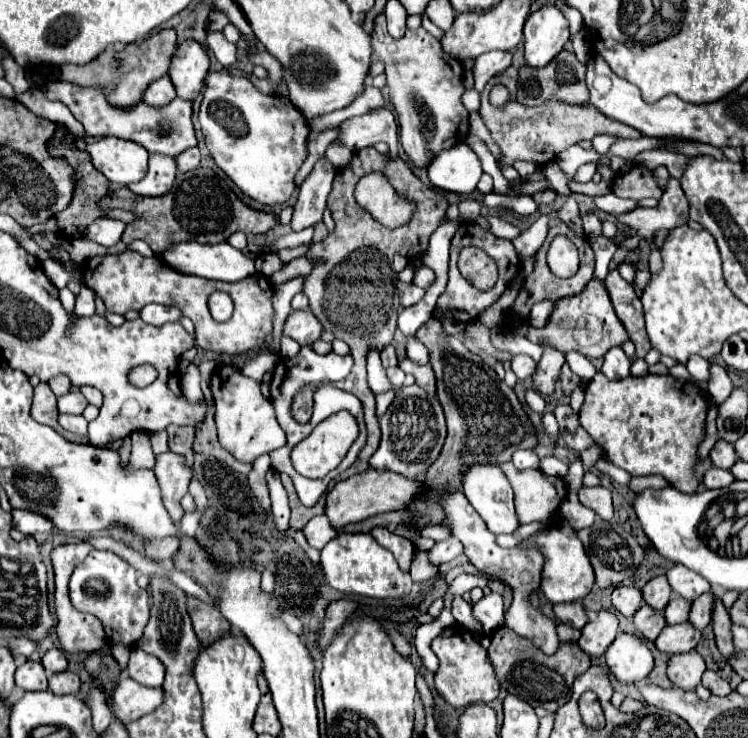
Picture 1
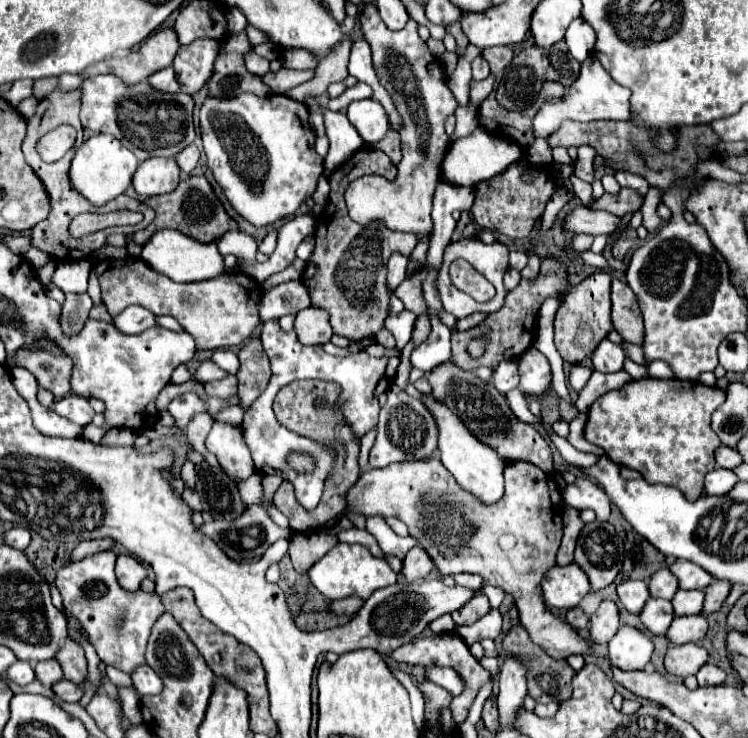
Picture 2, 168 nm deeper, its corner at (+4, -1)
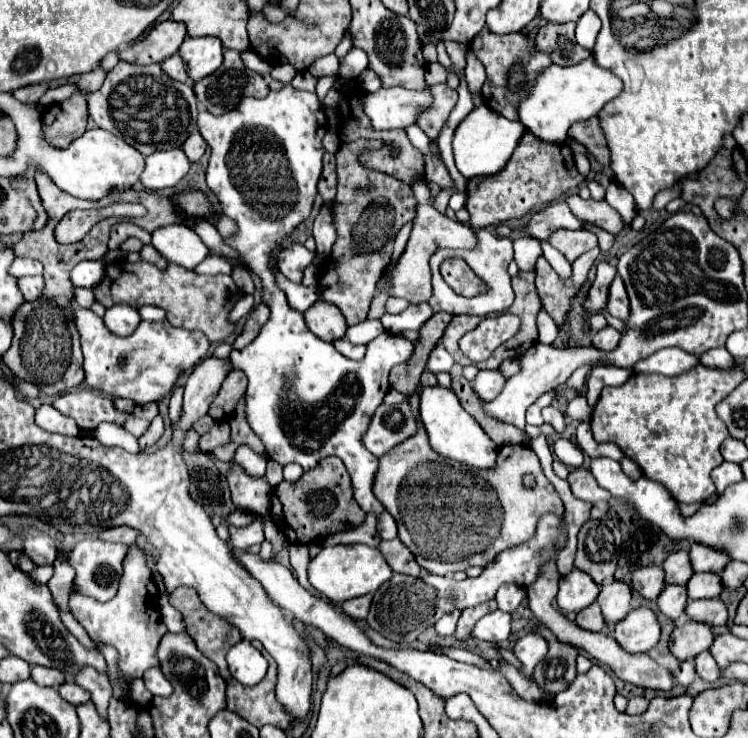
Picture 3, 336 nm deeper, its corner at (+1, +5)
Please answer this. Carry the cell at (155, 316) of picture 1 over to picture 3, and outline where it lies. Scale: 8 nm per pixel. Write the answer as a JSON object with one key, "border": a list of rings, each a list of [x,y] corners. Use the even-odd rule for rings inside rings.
{"border":[[[125,304],[107,308],[107,312],[103,316],[105,328],[117,336],[129,336],[137,328],[139,322],[141,322],[139,312],[133,310],[133,306],[125,306]]]}

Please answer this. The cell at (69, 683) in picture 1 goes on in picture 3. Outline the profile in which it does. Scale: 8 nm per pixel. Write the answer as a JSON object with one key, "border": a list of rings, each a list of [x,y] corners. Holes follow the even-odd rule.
{"border":[[[65,682],[61,688],[59,688],[59,694],[63,700],[79,706],[79,704],[85,704],[89,700],[89,692],[85,692],[81,686],[73,684],[73,682]]]}

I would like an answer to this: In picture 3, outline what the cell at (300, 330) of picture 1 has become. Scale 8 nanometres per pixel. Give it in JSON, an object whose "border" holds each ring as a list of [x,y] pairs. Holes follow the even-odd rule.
{"border":[[[315,302],[307,312],[305,312],[305,322],[309,324],[309,330],[317,334],[325,342],[333,342],[345,336],[347,332],[347,322],[341,316],[339,308],[335,308],[329,302]]]}

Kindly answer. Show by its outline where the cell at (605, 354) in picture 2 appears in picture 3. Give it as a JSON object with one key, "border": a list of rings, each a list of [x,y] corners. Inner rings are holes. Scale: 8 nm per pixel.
{"border":[[[605,326],[593,334],[593,346],[601,348],[601,350],[611,350],[611,348],[617,348],[619,338],[621,338],[621,334],[613,326]]]}

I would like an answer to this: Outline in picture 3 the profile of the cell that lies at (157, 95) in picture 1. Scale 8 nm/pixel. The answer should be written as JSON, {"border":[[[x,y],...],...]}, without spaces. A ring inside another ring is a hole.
{"border":[[[173,54],[169,56],[167,60],[161,62],[161,66],[165,68],[165,74],[169,78],[175,78],[175,80],[181,80],[181,82],[187,82],[187,72],[185,72],[185,64],[181,60],[179,54]]]}

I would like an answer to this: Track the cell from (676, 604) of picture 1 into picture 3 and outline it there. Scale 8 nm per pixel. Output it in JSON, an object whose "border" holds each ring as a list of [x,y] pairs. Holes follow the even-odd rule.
{"border":[[[697,572],[689,582],[687,582],[689,598],[699,600],[699,598],[717,598],[723,590],[721,576],[715,572]]]}

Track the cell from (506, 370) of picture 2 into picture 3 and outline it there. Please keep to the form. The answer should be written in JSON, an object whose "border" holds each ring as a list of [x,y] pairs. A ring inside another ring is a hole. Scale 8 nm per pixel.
{"border":[[[481,370],[475,380],[473,380],[473,392],[483,400],[493,400],[497,396],[497,392],[501,392],[501,388],[505,386],[505,380],[501,380],[501,376],[497,376],[497,370]]]}

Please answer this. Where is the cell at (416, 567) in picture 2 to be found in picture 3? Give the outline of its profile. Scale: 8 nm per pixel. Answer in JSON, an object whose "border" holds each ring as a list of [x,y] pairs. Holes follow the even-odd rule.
{"border":[[[399,538],[389,540],[389,542],[381,540],[379,552],[383,554],[383,558],[387,560],[387,564],[391,566],[393,572],[409,574],[409,576],[419,576],[419,572],[421,572],[419,564],[413,560],[413,554],[409,552],[409,548],[405,548],[405,544],[401,544]]]}

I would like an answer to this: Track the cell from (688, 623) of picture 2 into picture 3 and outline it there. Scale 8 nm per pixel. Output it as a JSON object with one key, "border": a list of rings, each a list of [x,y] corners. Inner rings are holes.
{"border":[[[719,598],[689,600],[685,612],[691,620],[697,620],[697,622],[707,622],[711,626],[727,624],[727,606]]]}

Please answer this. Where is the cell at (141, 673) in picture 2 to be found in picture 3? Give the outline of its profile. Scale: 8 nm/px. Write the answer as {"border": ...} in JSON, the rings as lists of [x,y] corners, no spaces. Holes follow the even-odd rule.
{"border":[[[149,668],[149,672],[143,676],[143,682],[153,696],[169,696],[169,692],[173,692],[171,682],[161,674],[161,668]]]}

